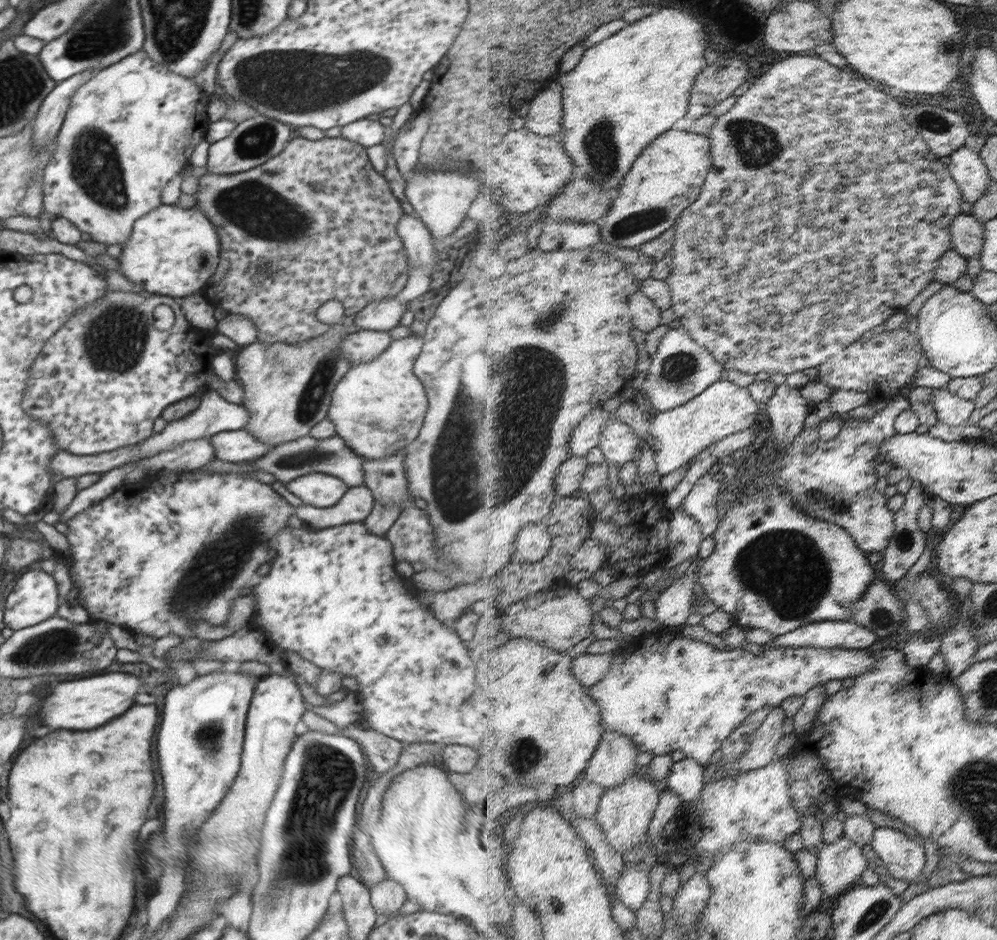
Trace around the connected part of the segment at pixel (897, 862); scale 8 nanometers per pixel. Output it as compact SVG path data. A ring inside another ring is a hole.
M879 828L873 849L895 879L913 883L926 872L926 846L902 830Z

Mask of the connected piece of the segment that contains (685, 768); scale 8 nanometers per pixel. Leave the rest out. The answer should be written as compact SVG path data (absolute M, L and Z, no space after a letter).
M680 756L671 770L670 788L681 794L685 803L700 804L702 792L707 786L704 782L705 768L706 766L695 758Z

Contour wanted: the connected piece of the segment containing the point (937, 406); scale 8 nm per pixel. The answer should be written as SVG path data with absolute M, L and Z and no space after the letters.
M947 386L934 389L931 404L938 420L948 425L965 424L976 408L974 400L959 398Z

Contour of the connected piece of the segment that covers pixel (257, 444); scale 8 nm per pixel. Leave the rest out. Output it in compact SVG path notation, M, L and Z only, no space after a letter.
M246 429L218 432L209 439L210 445L214 447L215 458L228 462L254 460L272 449Z

